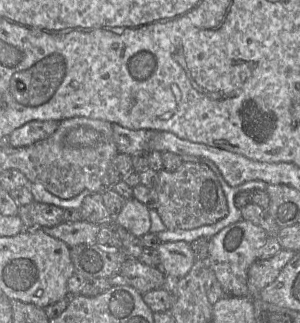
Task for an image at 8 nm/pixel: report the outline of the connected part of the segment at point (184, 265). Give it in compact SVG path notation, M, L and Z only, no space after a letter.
M185 241L163 242L157 247L157 251L165 275L182 278L196 261L190 244Z

